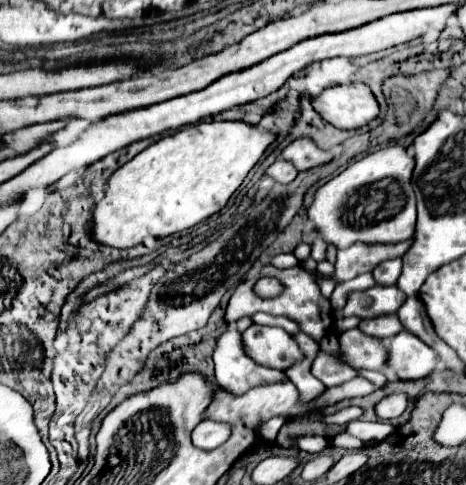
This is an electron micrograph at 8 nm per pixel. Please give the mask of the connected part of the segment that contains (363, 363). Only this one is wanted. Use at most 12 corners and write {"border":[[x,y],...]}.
{"border":[[348,330],[338,336],[338,360],[356,370],[382,370],[384,342]]}

